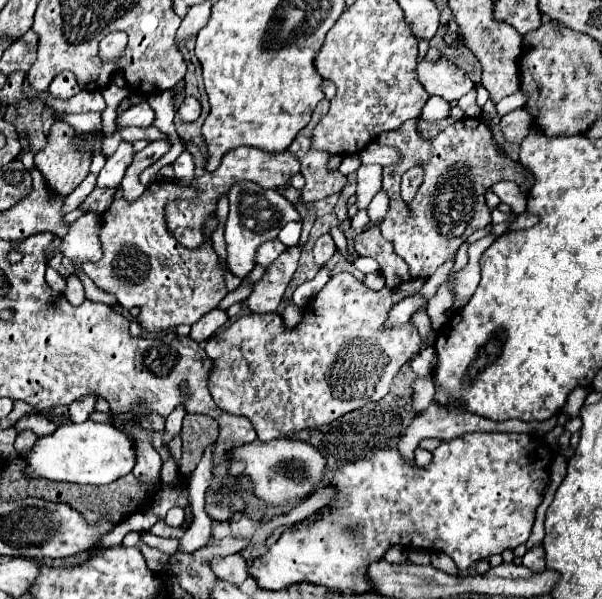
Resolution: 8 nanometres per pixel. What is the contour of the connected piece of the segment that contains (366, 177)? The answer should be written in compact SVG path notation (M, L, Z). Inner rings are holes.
M359 165L357 169L357 207L365 209L379 189L381 189L381 167L379 165Z

